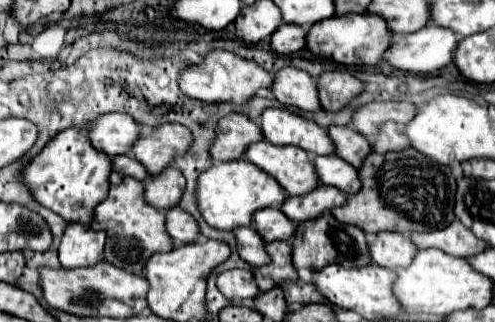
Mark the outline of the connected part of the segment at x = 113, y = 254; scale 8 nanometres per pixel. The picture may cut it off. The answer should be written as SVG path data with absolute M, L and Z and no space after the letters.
M124 177L120 185L110 187L108 197L94 209L90 227L104 229L108 233L104 247L106 261L130 269L130 273L142 275L146 257L150 257L150 253L172 249L172 241L162 229L162 211L156 211L142 201L142 181L136 181L132 177Z

